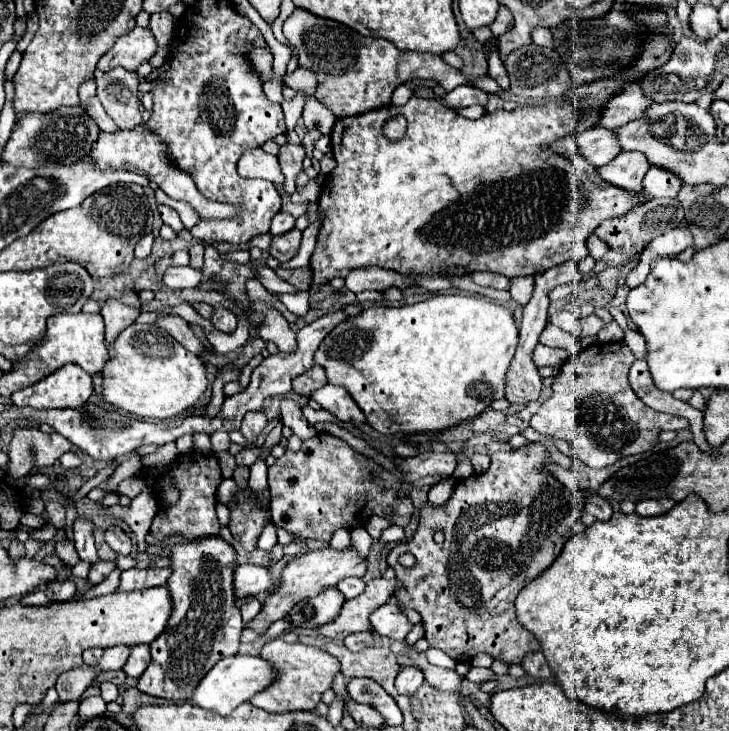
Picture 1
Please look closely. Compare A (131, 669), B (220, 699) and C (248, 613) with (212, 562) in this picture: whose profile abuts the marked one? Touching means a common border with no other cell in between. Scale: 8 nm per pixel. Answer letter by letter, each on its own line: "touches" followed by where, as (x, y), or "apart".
A: touches (149, 662)
B: touches (207, 672)
C: touches (241, 616)

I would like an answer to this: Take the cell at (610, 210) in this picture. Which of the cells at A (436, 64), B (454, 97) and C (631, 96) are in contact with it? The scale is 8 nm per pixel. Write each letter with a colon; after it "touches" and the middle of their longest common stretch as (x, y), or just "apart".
A: touches (363, 112)
B: touches (442, 103)
C: touches (611, 96)

